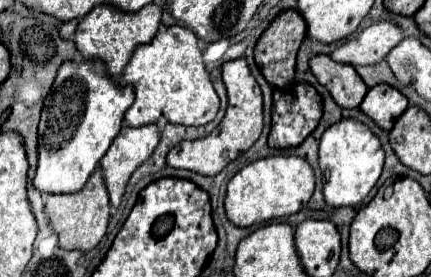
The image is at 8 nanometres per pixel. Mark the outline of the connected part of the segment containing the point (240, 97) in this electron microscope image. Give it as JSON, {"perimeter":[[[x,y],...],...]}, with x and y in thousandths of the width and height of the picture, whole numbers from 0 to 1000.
{"perimeter":[[[571,209],[534,217],[515,245],[515,282],[529,325],[529,397],[515,440],[506,448],[492,484],[459,498],[459,505],[436,505],[418,513],[390,549],[390,592],[399,606],[422,606],[422,614],[445,614],[473,635],[501,635],[520,599],[529,599],[538,578],[552,570],[552,556],[571,549],[608,484],[613,462],[613,426],[608,426],[608,325],[599,296],[589,289],[580,238]]]}

